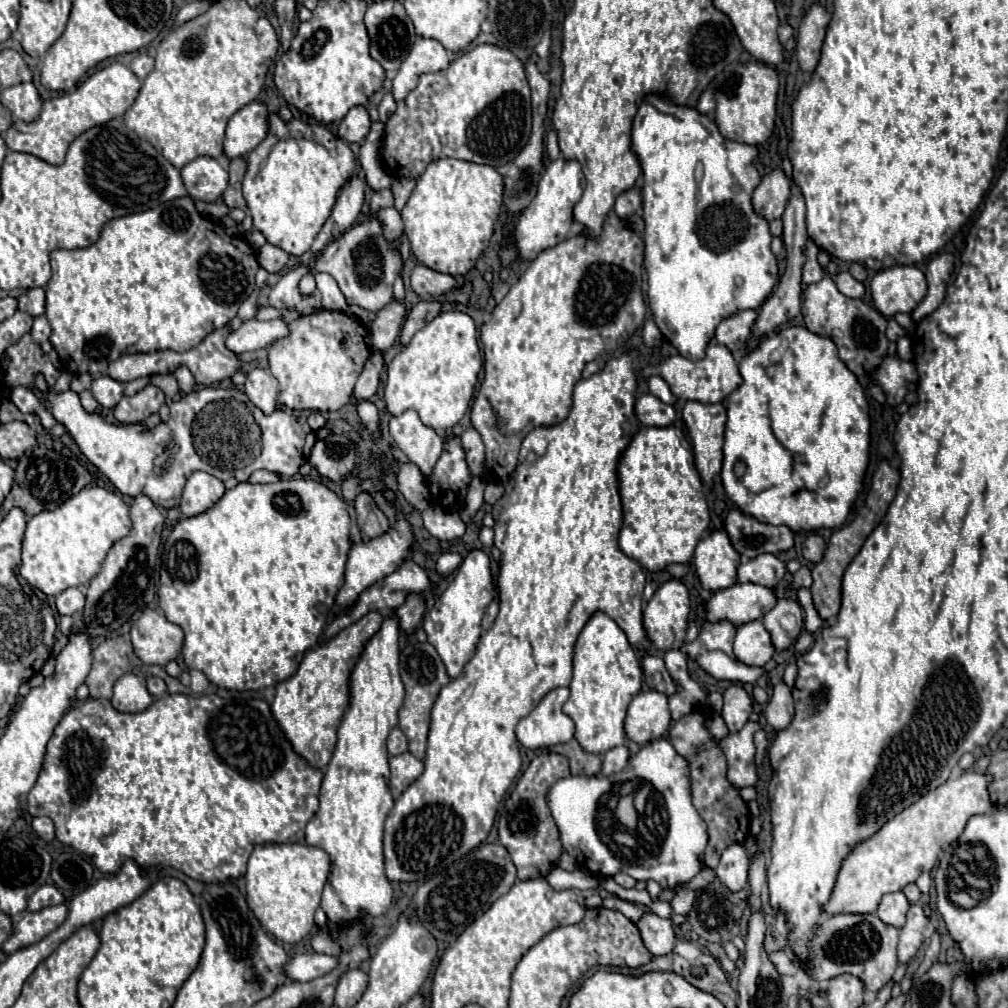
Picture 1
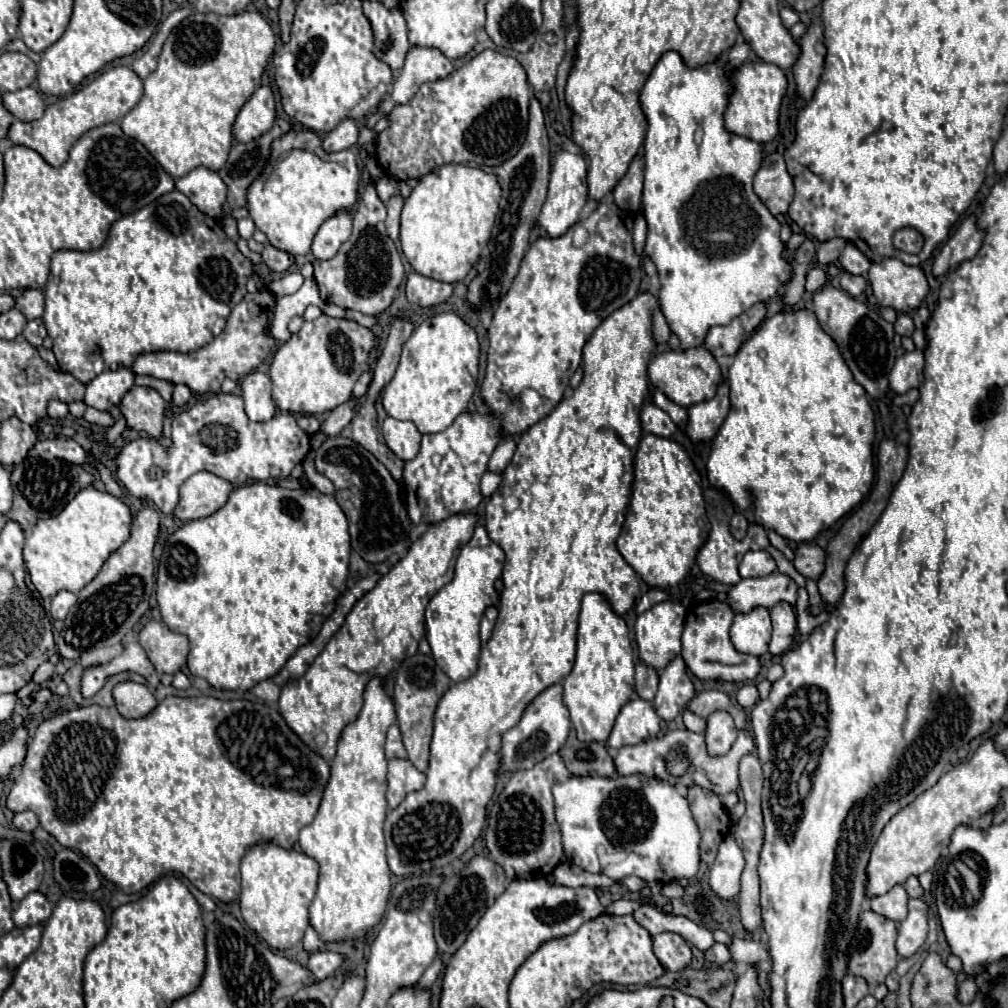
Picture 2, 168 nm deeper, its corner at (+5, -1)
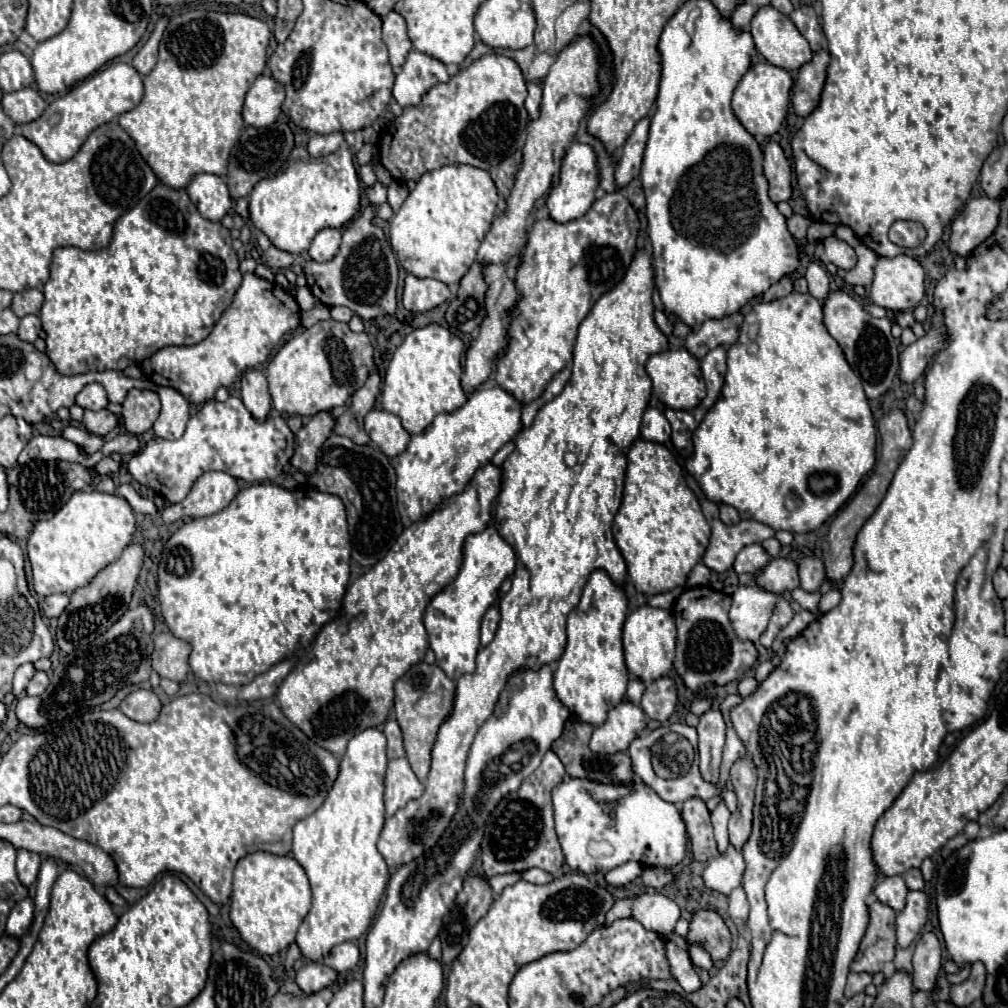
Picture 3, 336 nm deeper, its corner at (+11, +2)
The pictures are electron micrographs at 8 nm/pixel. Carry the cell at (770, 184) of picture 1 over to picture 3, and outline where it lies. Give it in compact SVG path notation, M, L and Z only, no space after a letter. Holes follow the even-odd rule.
M769 142L763 150L763 172L769 180L769 198L773 202L789 200L791 198L791 168L789 162L777 142Z

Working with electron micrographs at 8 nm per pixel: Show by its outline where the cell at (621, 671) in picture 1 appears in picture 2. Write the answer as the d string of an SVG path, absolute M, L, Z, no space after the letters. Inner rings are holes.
M587 593L579 613L575 665L563 679L563 705L571 713L579 741L607 741L619 709L633 697L633 687L627 683L633 675L635 655L625 619L611 609L601 593Z

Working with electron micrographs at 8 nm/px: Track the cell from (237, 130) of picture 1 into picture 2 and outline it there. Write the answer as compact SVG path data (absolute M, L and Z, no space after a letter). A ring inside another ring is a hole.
M269 85L259 87L237 115L233 135L241 143L249 143L273 127L275 121L275 97Z

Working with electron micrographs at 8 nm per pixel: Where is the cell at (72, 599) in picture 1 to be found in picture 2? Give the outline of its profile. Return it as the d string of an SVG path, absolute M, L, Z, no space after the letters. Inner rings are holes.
M59 591L53 599L51 599L51 617L53 619L65 619L69 609L75 605L77 597L69 591Z

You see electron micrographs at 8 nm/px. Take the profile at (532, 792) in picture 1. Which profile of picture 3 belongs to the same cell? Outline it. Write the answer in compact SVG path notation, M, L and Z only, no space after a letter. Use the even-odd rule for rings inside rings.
M547 752L541 766L521 782L519 790L507 794L489 814L481 842L481 860L487 878L505 872L525 872L529 868L543 868L551 874L561 874L563 852L553 826L551 790L565 776L565 768L555 752Z

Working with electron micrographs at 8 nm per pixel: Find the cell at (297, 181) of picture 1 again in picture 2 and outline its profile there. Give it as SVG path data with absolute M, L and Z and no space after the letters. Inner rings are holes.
M293 149L289 151L281 161L267 162L263 173L257 181L251 183L247 193L247 209L251 219L255 221L255 227L263 231L269 239L269 243L281 251L287 251L291 255L307 255L311 251L313 237L321 223L325 223L329 217L333 217L337 211L351 211L357 201L357 189L359 189L359 169L355 155L350 150L338 152L339 162L329 163L319 159L311 151Z

